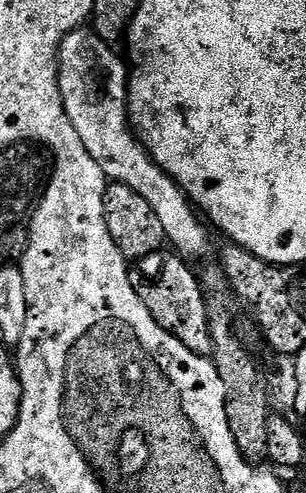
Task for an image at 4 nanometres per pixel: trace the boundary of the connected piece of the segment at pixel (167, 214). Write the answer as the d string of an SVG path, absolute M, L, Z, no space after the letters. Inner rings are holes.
M89 27L68 33L61 40L61 48L57 51L57 86L63 95L67 119L71 119L79 139L83 139L83 147L87 147L90 162L98 165L112 184L131 187L135 195L147 199L151 211L155 211L159 218L165 241L173 244L170 245L172 252L190 263L196 263L209 253L210 230L203 224L198 210L177 186L175 179L168 177L151 160L133 134L129 123L127 69L121 66L120 59L109 49L112 49L110 42L103 40Z

